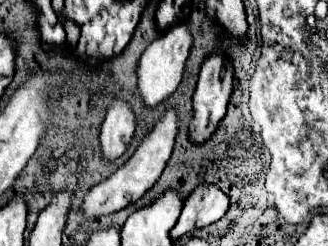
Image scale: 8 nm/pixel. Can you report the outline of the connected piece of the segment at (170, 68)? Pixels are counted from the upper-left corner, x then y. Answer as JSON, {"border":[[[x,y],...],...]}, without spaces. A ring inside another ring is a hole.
{"border":[[[172,26],[170,30],[162,32],[142,54],[140,62],[138,62],[138,88],[140,88],[140,94],[144,98],[144,102],[148,106],[156,106],[160,104],[164,98],[168,98],[180,84],[182,80],[182,74],[184,74],[184,64],[186,64],[186,58],[190,54],[190,48],[192,48],[192,34],[190,34],[190,28],[188,26]]]}

